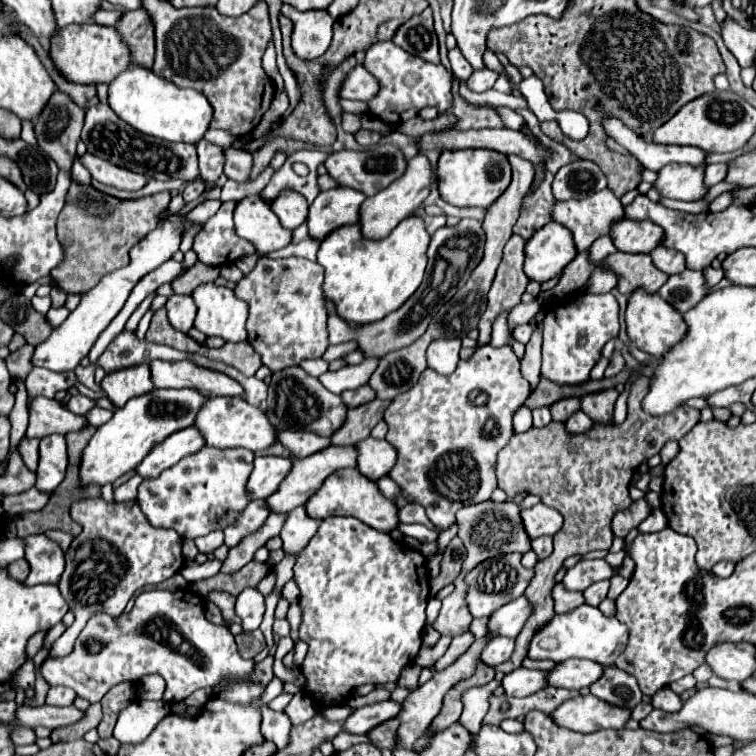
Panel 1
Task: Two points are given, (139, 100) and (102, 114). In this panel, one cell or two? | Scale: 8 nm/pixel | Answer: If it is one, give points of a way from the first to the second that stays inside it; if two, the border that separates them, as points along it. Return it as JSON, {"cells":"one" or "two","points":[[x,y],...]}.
{"cells":"two","points":[[108,104],[121,120],[124,120],[135,130],[145,133],[147,136],[168,140],[170,143],[196,145]]}

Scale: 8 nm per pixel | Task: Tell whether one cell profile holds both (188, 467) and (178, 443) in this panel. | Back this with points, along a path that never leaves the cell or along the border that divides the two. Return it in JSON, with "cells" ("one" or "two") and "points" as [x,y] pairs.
{"cells":"two","points":[[144,479],[156,478],[163,470],[172,468],[183,458],[200,452],[206,445]]}

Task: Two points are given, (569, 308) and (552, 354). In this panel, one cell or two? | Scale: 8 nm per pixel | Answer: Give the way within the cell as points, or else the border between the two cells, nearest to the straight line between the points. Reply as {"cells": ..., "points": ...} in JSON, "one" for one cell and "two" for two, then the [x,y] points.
{"cells":"one","points":[[575,321],[560,340]]}

